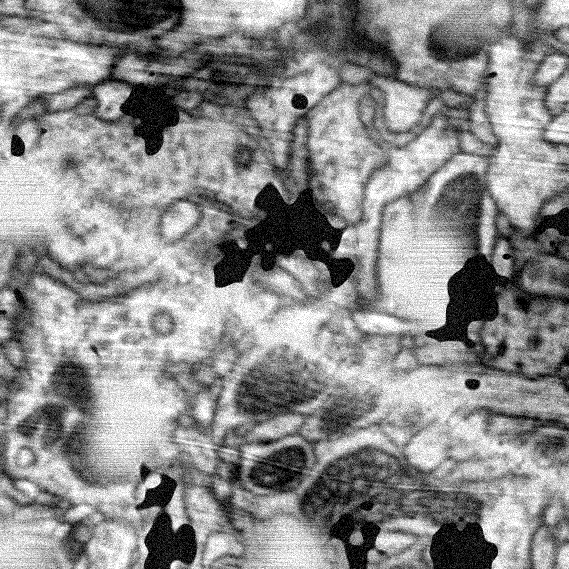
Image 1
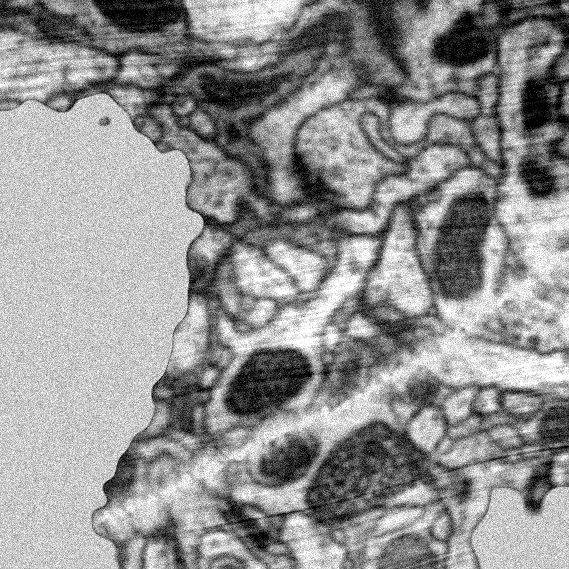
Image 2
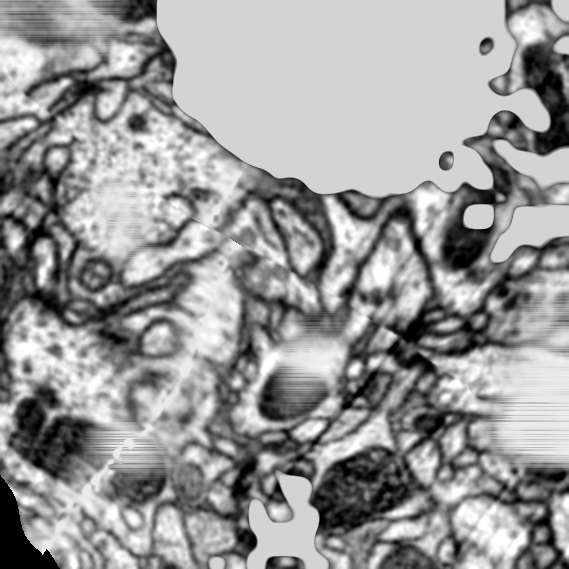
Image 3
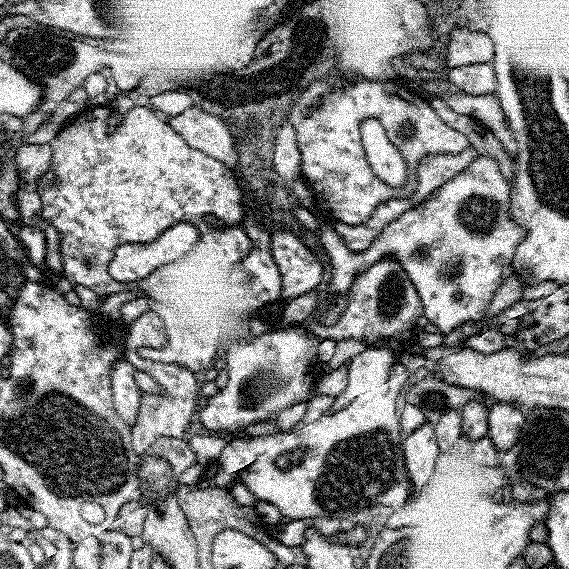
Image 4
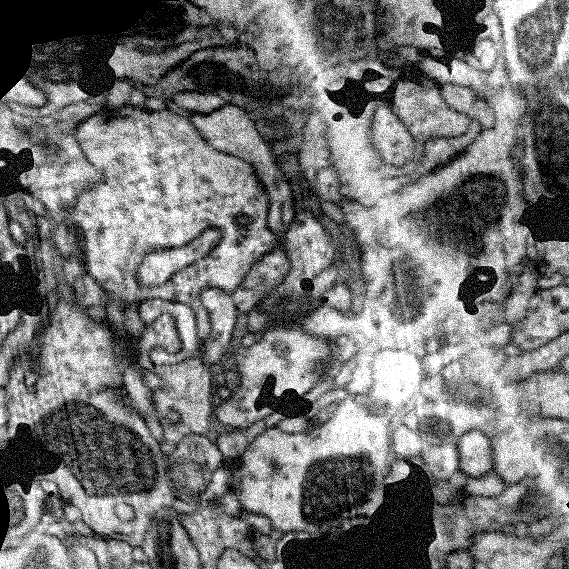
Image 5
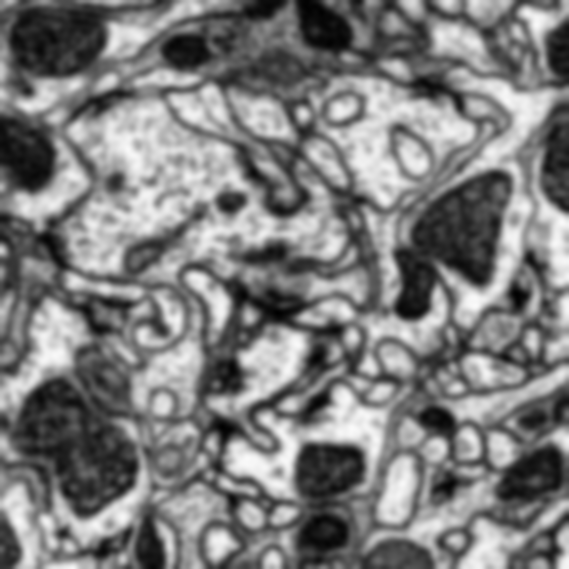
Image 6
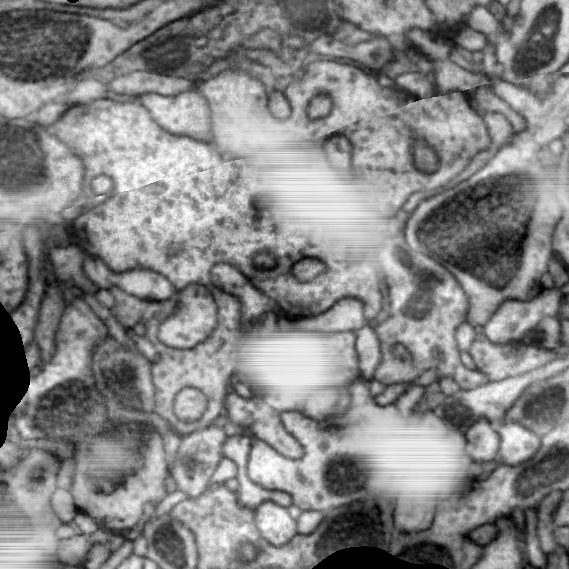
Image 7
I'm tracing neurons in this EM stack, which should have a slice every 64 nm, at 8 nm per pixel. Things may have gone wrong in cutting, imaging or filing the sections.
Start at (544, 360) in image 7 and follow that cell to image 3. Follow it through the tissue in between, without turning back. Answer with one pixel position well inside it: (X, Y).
(459, 341)

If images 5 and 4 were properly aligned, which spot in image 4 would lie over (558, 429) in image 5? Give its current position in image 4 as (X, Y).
(559, 417)

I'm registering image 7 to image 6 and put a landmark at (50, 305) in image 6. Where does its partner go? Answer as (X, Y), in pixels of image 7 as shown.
(78, 303)

